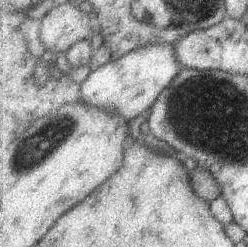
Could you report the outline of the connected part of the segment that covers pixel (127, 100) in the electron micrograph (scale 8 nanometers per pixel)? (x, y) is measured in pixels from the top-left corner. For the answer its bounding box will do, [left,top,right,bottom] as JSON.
[82,43,183,120]

